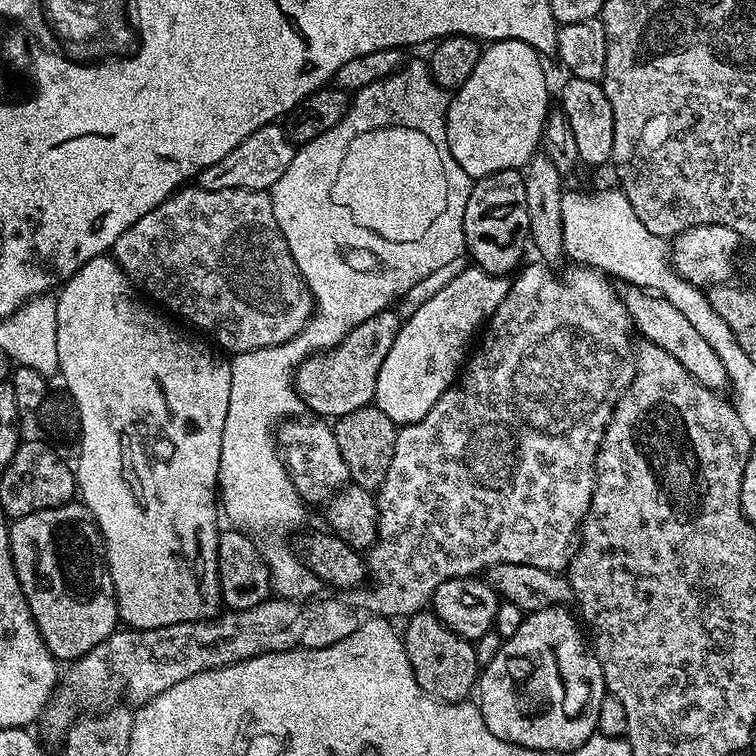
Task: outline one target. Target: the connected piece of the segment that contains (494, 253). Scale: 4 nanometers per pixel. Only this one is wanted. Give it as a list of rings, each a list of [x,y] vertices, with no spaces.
[[[514,168],[498,170],[473,183],[466,210],[462,213],[462,244],[470,260],[472,255],[471,263],[475,267],[495,276],[515,273],[525,259],[524,247],[527,249],[530,244],[529,230],[523,171]]]

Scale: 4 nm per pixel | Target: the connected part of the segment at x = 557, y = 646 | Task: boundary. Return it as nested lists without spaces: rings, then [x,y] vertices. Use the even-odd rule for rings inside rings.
[[[557,606],[527,613],[522,626],[518,626],[518,634],[503,641],[496,657],[483,665],[478,677],[478,703],[490,734],[498,734],[498,738],[506,742],[542,750],[546,754],[571,754],[575,748],[597,735],[599,707],[606,695],[602,666],[595,651],[586,643],[585,633],[584,636],[580,633],[577,617],[572,617],[568,610],[567,607]]]

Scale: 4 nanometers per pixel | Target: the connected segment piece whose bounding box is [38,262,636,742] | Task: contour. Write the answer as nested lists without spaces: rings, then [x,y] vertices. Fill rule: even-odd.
[[[543,262],[535,263],[525,263],[515,273],[514,279],[509,283],[506,298],[502,298],[502,306],[498,306],[498,310],[494,310],[494,314],[483,329],[484,341],[480,345],[478,345],[479,343],[475,345],[474,351],[467,357],[460,375],[457,376],[455,384],[447,388],[442,394],[442,398],[438,398],[438,402],[434,402],[434,406],[430,406],[430,414],[426,414],[426,418],[413,424],[403,425],[397,431],[394,458],[390,458],[390,470],[386,470],[386,478],[375,493],[376,509],[380,515],[380,521],[376,531],[376,543],[366,552],[366,568],[370,573],[370,583],[367,586],[349,591],[347,594],[332,594],[336,596],[269,598],[253,608],[247,608],[241,612],[228,610],[213,619],[196,620],[193,624],[182,622],[157,628],[125,627],[123,630],[112,632],[105,640],[98,642],[98,646],[94,646],[94,650],[71,661],[69,668],[72,669],[65,676],[63,673],[56,691],[52,694],[52,699],[49,700],[38,721],[39,727],[44,727],[45,734],[56,742],[63,741],[78,719],[76,708],[82,707],[87,700],[92,710],[96,710],[109,702],[119,701],[116,699],[124,692],[125,698],[129,700],[125,701],[129,705],[139,706],[150,702],[158,694],[162,694],[162,690],[170,690],[170,686],[199,672],[225,668],[267,652],[288,652],[291,648],[325,648],[334,642],[344,640],[350,634],[354,634],[354,630],[358,630],[358,626],[362,622],[360,612],[368,612],[364,614],[371,614],[376,618],[413,616],[416,612],[425,611],[429,607],[434,590],[438,590],[438,586],[442,586],[442,582],[446,582],[450,578],[476,576],[493,568],[496,564],[506,562],[522,562],[530,566],[538,566],[542,570],[563,573],[572,560],[572,553],[578,543],[580,526],[586,518],[590,498],[594,494],[596,456],[600,453],[600,443],[604,440],[604,431],[608,429],[608,424],[612,421],[617,402],[624,397],[624,392],[630,386],[636,373],[636,348],[634,343],[632,344],[634,325],[631,317],[628,316],[621,293],[618,288],[616,292],[615,286],[612,285],[615,283],[599,268],[568,266],[572,268],[565,270],[564,280],[559,280],[552,273],[555,271],[549,265]]]

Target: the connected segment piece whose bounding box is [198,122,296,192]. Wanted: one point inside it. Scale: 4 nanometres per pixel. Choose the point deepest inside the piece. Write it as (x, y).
(256, 164)

